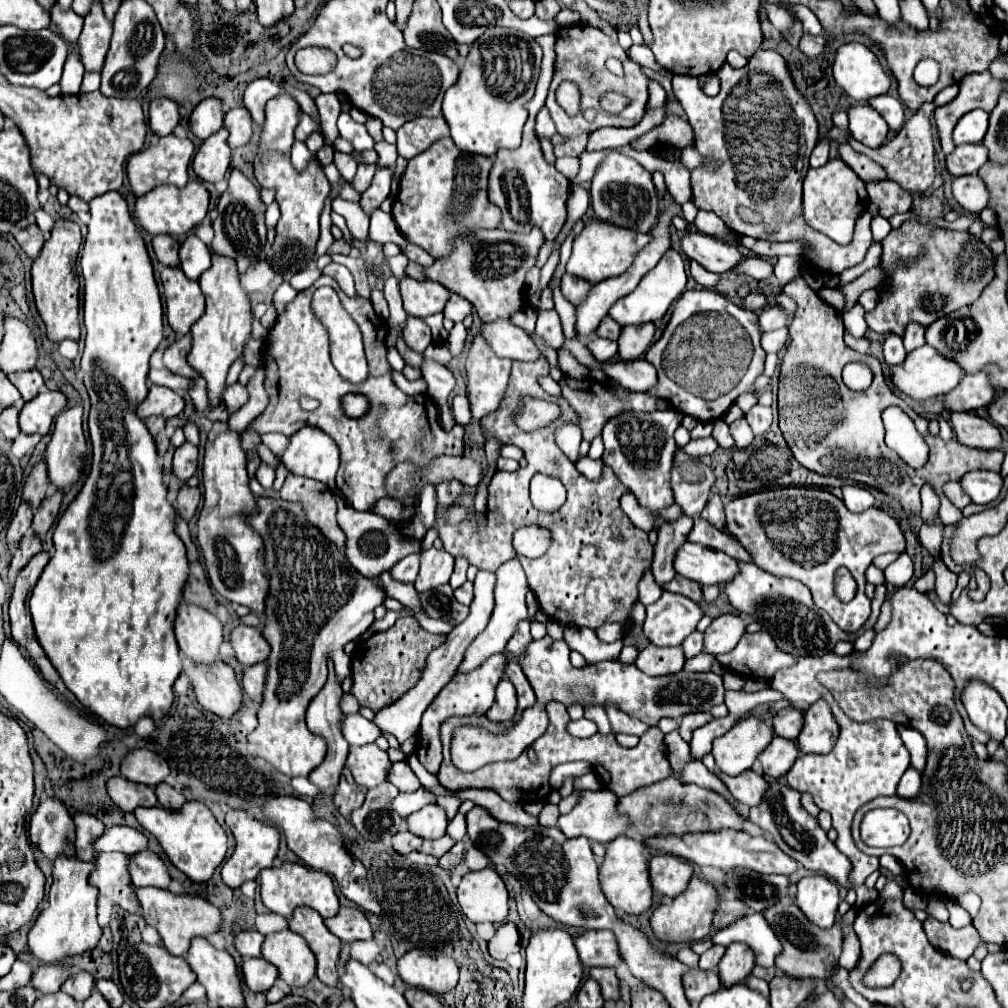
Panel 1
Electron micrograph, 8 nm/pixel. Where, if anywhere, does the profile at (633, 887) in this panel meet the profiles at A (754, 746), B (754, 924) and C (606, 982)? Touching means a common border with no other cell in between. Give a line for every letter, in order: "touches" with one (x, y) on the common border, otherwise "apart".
A: apart
B: apart
C: apart

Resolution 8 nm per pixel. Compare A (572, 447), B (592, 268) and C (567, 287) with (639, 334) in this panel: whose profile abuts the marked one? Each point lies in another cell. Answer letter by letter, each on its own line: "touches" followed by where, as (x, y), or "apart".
A: apart
B: apart
C: apart

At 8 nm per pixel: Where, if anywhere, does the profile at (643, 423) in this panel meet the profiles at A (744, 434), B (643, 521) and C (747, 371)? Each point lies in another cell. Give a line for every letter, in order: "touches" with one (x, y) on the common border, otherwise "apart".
A: apart
B: touches (644, 506)
C: touches (677, 410)

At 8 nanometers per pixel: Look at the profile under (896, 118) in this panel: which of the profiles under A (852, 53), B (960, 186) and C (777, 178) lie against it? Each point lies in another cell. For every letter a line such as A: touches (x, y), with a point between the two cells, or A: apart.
A: touches (876, 96)
B: apart
C: apart

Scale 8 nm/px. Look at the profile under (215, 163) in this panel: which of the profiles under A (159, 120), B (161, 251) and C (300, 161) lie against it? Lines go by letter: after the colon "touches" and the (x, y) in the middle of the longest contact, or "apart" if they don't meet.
A: apart
B: apart
C: apart

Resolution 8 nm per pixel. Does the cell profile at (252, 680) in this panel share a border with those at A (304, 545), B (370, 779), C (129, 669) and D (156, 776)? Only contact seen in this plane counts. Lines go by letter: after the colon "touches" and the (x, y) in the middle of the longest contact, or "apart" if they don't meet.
A: touches (264, 684)
B: apart
C: apart
D: apart

